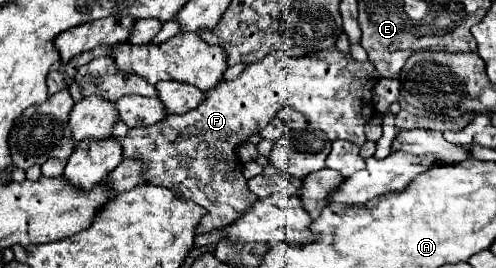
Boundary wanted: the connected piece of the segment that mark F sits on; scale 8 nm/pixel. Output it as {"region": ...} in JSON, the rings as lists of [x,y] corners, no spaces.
{"region":[[[335,47],[305,57],[289,57],[287,53],[277,51],[253,65],[247,65],[247,69],[237,79],[221,81],[217,87],[205,91],[203,103],[199,103],[199,107],[191,109],[189,113],[167,115],[155,125],[129,129],[125,137],[115,137],[115,141],[121,143],[125,159],[143,159],[145,183],[167,187],[179,193],[181,199],[195,201],[207,211],[197,227],[197,235],[205,235],[213,229],[221,229],[233,223],[243,211],[247,211],[257,201],[257,195],[251,195],[251,189],[247,187],[247,181],[243,177],[243,163],[237,157],[237,149],[239,145],[243,145],[243,141],[267,127],[267,123],[277,115],[277,111],[281,111],[283,107],[293,107],[305,115],[307,123],[313,129],[325,131],[331,141],[345,139],[363,145],[367,141],[363,127],[373,117],[371,95],[377,79],[379,73],[369,61],[359,63],[351,55],[339,55]]]}

